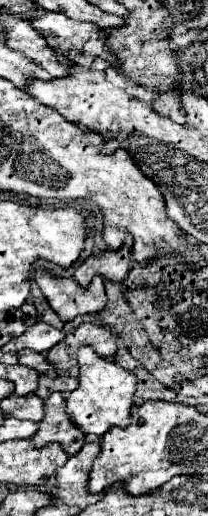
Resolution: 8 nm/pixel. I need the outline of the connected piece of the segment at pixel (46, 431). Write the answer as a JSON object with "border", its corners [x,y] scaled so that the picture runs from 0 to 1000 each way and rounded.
{"border":[[[240,762],[240,769],[212,773],[212,812],[183,820],[183,835],[144,847],[144,855],[163,859],[163,866],[212,866],[212,859],[279,855],[327,882],[365,882],[375,866],[394,866],[404,843],[394,835],[375,835],[375,828],[356,828],[356,820],[337,820],[337,808],[298,797],[298,781],[308,781],[298,762]]]}

